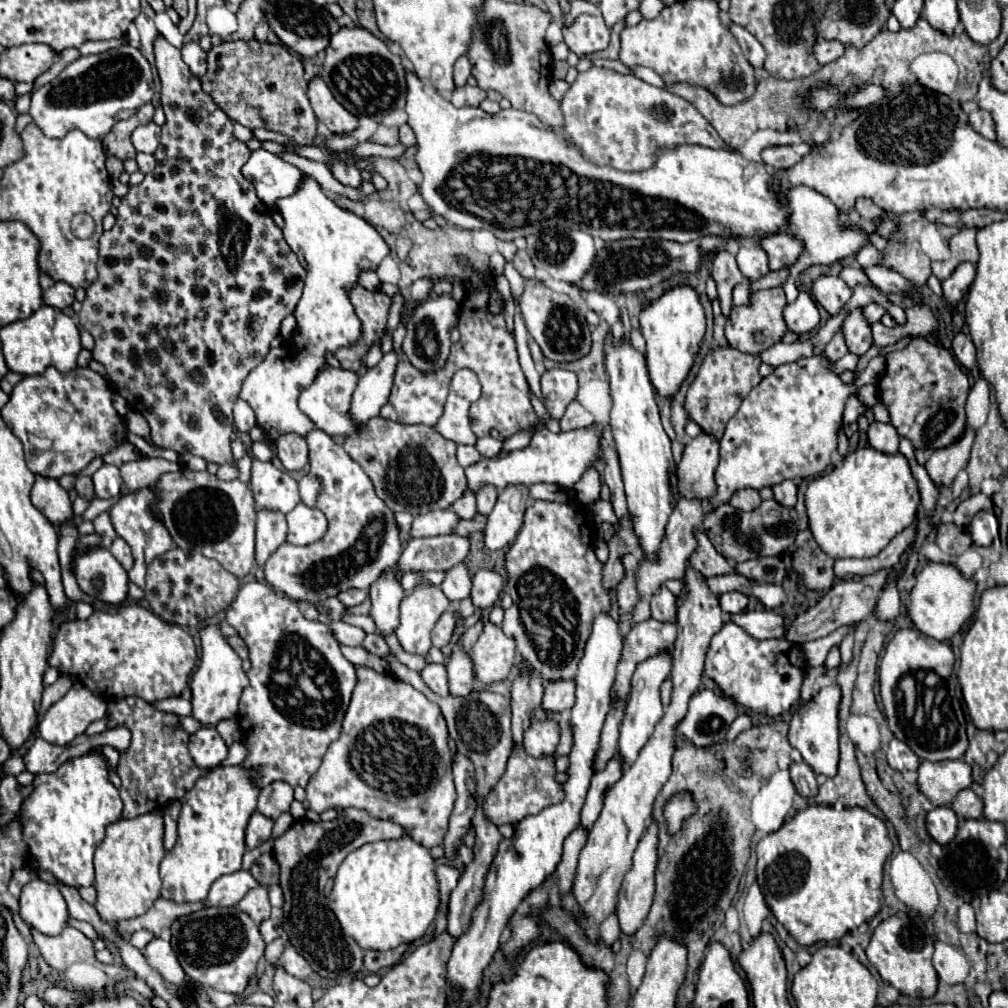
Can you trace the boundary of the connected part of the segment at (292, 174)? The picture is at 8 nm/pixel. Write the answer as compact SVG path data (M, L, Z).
M264 148L252 152L250 160L244 164L244 176L252 180L258 198L268 208L274 208L276 200L292 196L306 178L300 168Z

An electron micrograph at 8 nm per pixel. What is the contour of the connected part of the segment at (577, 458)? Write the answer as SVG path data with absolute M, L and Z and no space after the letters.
M594 424L584 430L570 430L570 432L560 432L552 434L548 428L538 428L538 432L532 436L530 444L518 452L510 452L506 456L496 456L496 458L482 458L476 464L466 468L467 489L470 492L478 492L480 488L492 484L498 490L504 490L510 484L536 484L536 482L546 482L546 484L558 484L564 488L572 488L582 472L594 464L600 458L600 436L602 436L604 426Z

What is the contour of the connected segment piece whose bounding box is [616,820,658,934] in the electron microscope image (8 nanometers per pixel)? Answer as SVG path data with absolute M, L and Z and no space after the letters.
M650 820L650 824L646 826L638 848L634 852L632 858L632 868L626 872L620 894L618 894L618 906L616 906L616 916L620 920L620 928L626 934L634 934L642 920L646 918L650 906L652 906L652 896L654 896L654 870L656 870L656 862L658 862L658 822Z

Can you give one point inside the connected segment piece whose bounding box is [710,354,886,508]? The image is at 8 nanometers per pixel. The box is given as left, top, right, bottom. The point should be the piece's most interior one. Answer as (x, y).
(787, 427)

